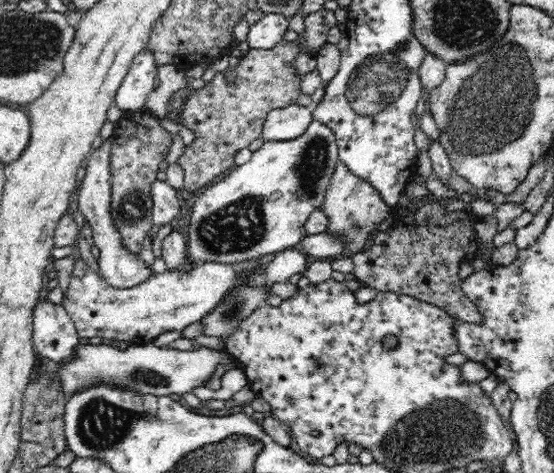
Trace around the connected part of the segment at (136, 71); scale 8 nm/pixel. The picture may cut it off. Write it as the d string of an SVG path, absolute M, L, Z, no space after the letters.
M147 50L138 53L117 90L116 106L124 113L144 109L148 95L155 89L157 72L154 54Z

